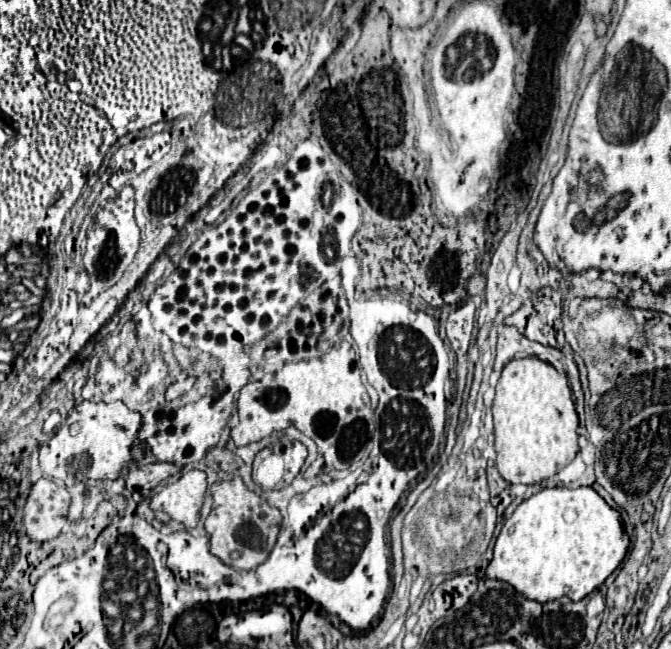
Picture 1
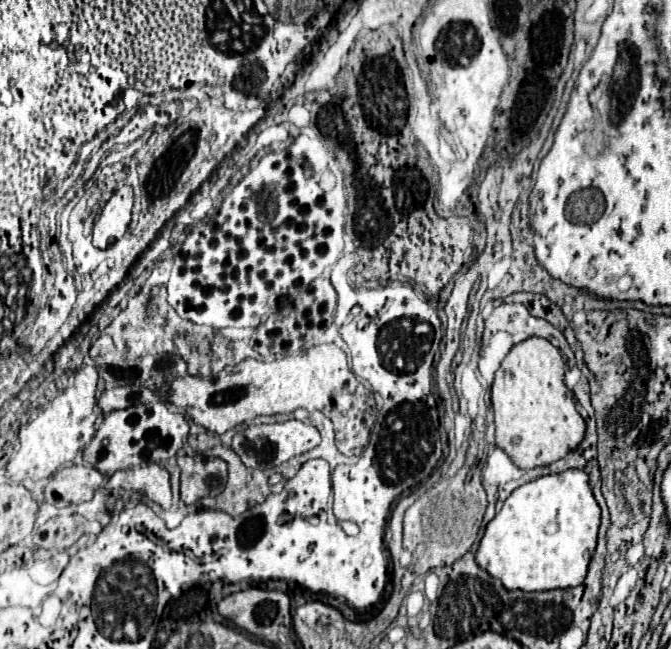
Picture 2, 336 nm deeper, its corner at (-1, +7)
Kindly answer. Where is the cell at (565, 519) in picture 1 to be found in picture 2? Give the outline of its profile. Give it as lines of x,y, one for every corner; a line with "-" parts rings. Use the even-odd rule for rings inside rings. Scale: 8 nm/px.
583,470
541,476
519,486
487,524
475,560
509,590
555,590
583,584
597,546
601,510

